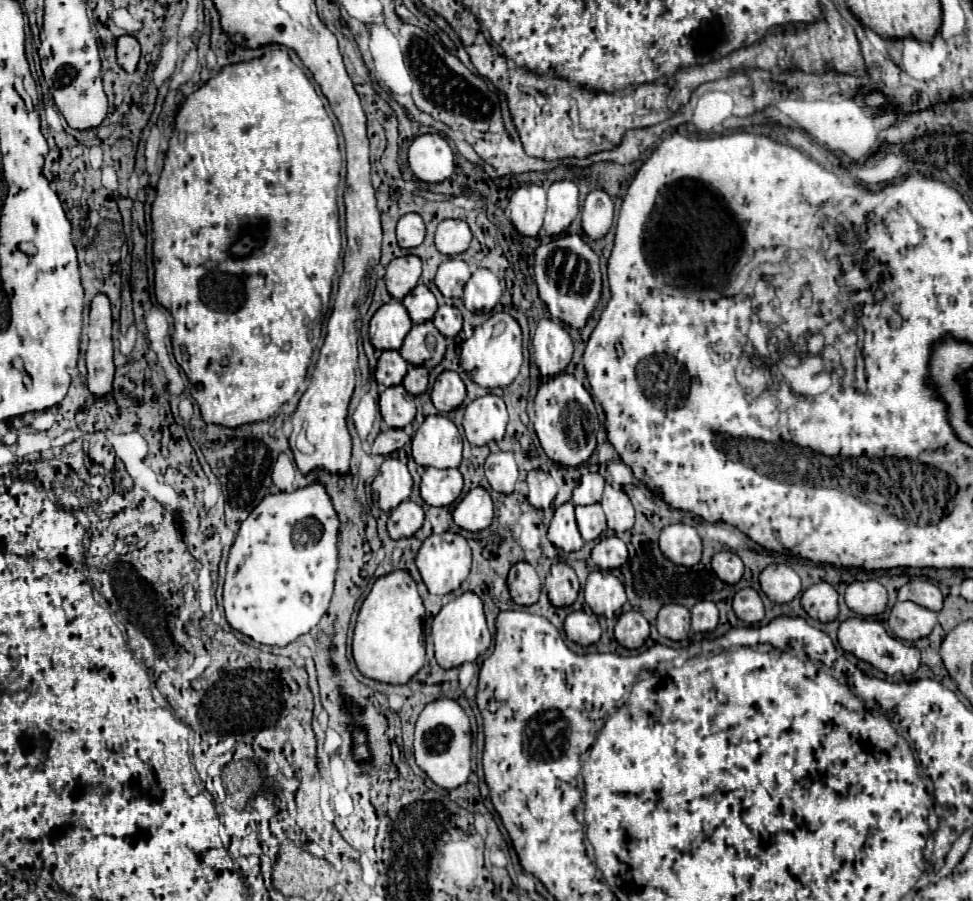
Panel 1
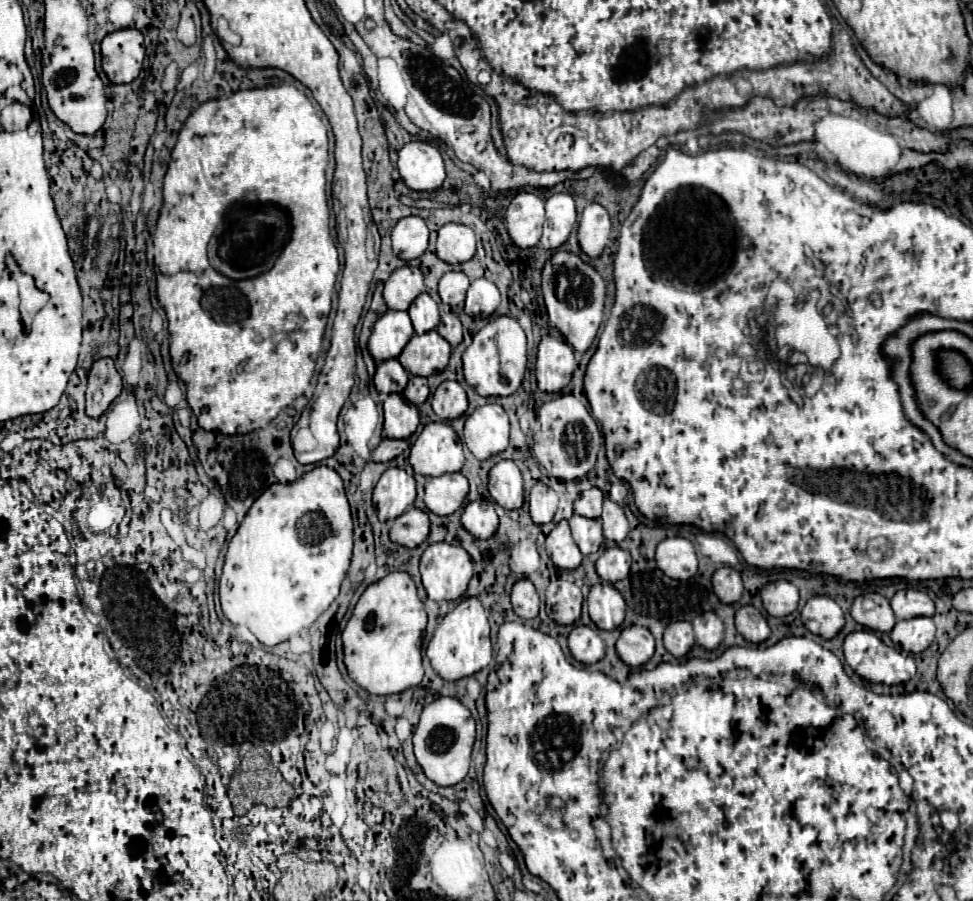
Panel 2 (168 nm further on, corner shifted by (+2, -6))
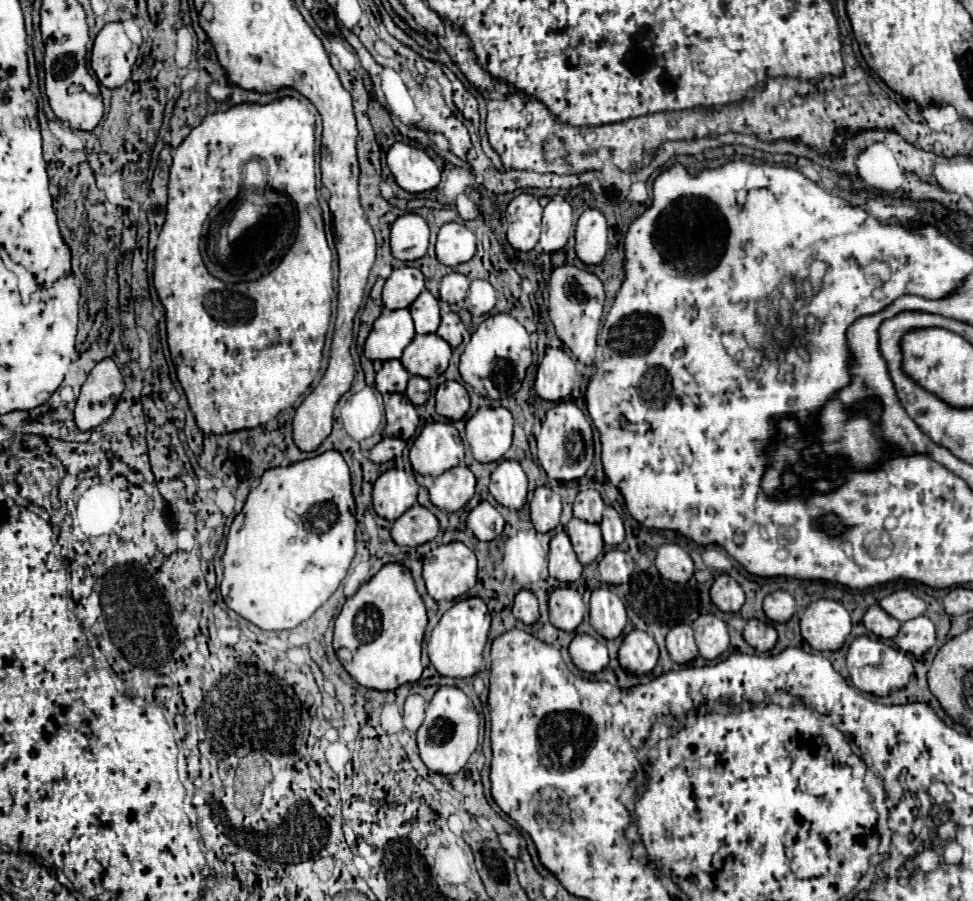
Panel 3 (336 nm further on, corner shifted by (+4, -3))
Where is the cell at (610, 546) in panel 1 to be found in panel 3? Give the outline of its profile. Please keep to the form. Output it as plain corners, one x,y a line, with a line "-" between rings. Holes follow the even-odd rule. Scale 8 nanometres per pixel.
620,549
606,551
602,561
598,563
600,579
604,583
610,583
610,585
626,583
630,573
632,573
632,569
634,569
634,559
630,557
628,551
620,551

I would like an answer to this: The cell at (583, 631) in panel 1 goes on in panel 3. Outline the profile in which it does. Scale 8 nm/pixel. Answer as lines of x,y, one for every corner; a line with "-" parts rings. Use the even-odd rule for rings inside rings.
586,633
576,635
572,639
570,657
572,657
574,665
586,673
598,673
608,665
606,645
600,643
598,639
586,635

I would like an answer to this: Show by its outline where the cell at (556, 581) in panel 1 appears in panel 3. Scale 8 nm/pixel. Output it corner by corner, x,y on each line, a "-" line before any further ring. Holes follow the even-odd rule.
572,585
554,589
548,599
548,609
550,623
562,631
574,631
586,613
582,595

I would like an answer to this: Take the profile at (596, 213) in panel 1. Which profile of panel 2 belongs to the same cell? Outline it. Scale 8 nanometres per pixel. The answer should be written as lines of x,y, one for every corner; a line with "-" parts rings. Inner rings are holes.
590,204
582,212
580,228
578,228
578,242
584,254
590,258
600,258
606,242
610,238
610,216
604,206

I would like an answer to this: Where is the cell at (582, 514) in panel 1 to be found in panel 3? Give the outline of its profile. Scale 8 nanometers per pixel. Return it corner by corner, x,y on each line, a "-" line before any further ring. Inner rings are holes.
574,517
566,525
566,533
568,533
568,537
574,545
574,551
576,551
582,565
592,563
600,555
600,551
604,549
604,541
602,541
602,533
600,533
598,523
580,521

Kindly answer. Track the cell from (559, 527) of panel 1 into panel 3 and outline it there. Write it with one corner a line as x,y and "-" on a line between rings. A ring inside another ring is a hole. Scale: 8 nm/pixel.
560,529
550,541
550,565
548,567
550,567
550,575
558,581
572,583
572,581
580,579
582,565
574,553
568,533
564,529

